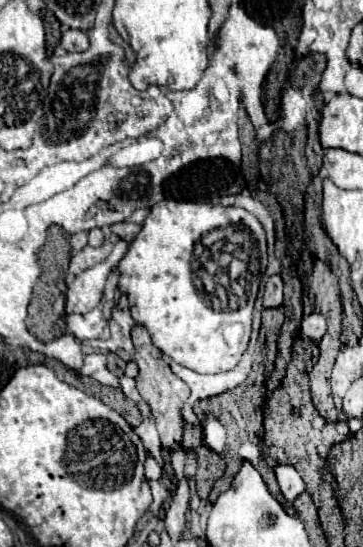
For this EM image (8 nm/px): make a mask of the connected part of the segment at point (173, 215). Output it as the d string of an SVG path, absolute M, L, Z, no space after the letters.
M173 199L155 203L143 221L141 231L129 245L129 251L117 265L119 291L129 299L133 321L149 331L153 345L163 355L197 373L223 373L233 369L247 349L252 331L254 303L247 301L243 309L235 311L213 311L211 304L193 285L193 245L219 225L247 225L255 233L260 254L260 273L253 279L257 279L257 285L260 286L268 265L265 229L253 211L235 204L225 207L209 201L195 203Z

